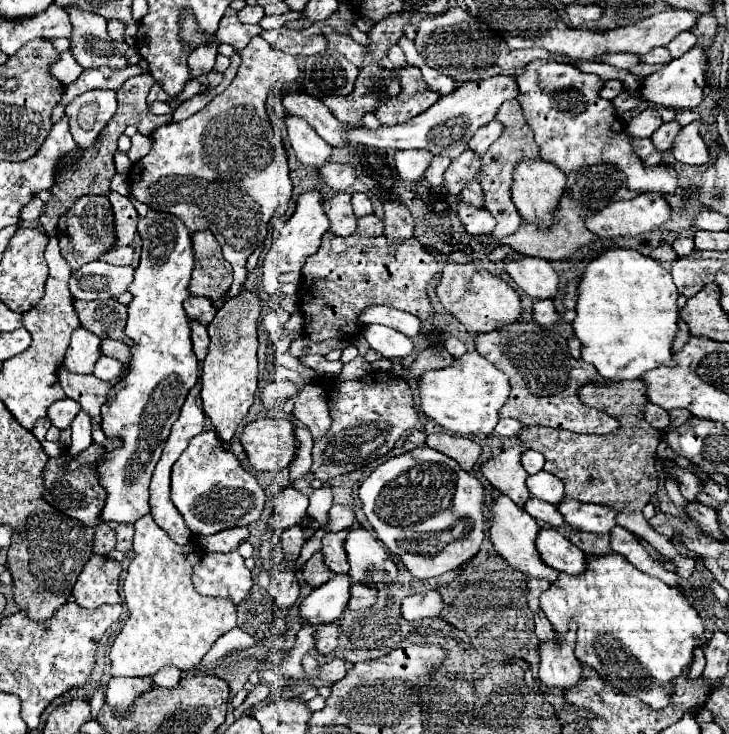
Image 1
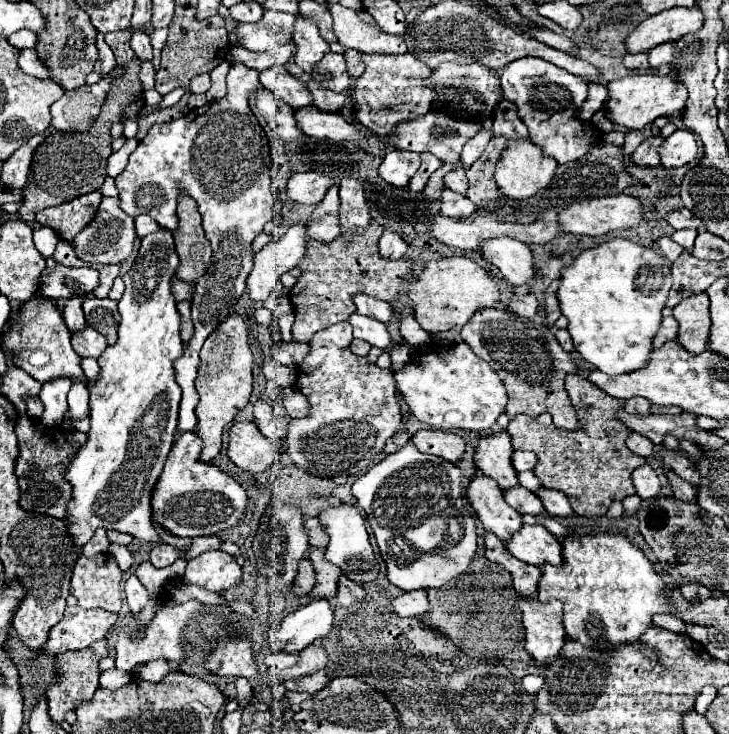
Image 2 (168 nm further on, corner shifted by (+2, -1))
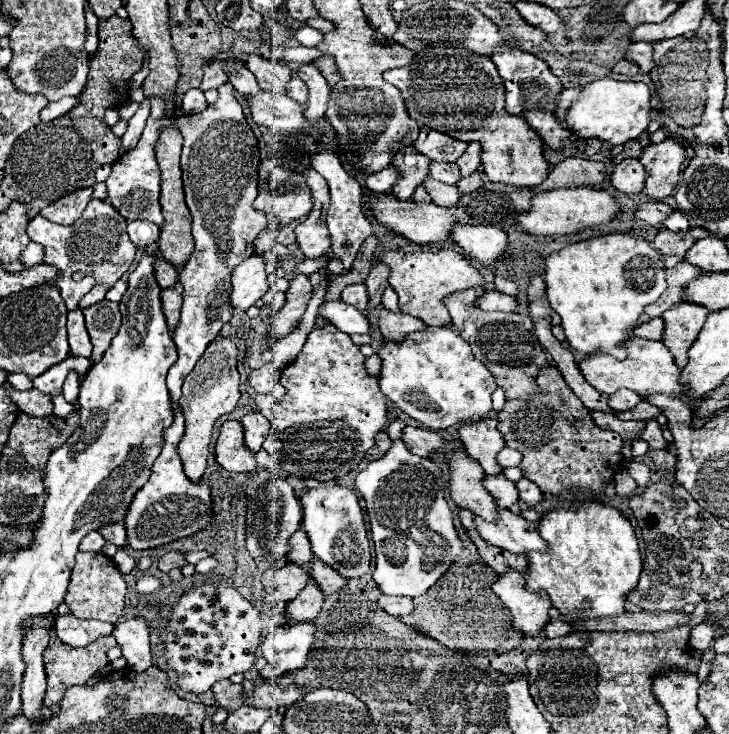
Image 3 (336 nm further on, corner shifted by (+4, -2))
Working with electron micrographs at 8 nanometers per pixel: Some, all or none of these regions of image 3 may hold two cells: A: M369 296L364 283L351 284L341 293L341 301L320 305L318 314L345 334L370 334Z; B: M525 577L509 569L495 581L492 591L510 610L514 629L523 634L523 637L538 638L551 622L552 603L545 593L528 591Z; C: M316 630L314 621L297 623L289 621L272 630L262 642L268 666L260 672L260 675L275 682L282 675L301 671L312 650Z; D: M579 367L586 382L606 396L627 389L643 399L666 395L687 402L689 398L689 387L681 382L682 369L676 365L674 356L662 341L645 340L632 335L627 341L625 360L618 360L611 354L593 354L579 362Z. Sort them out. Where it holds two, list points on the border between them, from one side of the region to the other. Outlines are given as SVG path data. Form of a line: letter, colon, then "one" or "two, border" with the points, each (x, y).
A: two, border (341, 301), (343, 300), (353, 305), (367, 316)
B: one
C: one
D: one

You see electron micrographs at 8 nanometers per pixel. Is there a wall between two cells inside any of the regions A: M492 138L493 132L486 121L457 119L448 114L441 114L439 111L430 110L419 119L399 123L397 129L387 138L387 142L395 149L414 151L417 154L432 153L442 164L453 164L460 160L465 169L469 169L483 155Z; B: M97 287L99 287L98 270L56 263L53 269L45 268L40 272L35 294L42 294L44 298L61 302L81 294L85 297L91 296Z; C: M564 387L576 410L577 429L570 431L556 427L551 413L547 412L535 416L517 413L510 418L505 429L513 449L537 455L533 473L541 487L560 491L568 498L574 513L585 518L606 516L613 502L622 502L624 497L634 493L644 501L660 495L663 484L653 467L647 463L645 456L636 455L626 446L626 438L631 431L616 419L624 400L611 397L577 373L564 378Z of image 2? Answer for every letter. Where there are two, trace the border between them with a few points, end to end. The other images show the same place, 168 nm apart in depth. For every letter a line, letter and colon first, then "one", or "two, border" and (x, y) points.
A: two, border (486, 125), (480, 128), (463, 145), (460, 159)
B: one
C: two, border (647, 463), (640, 464), (631, 473), (632, 483), (636, 492)

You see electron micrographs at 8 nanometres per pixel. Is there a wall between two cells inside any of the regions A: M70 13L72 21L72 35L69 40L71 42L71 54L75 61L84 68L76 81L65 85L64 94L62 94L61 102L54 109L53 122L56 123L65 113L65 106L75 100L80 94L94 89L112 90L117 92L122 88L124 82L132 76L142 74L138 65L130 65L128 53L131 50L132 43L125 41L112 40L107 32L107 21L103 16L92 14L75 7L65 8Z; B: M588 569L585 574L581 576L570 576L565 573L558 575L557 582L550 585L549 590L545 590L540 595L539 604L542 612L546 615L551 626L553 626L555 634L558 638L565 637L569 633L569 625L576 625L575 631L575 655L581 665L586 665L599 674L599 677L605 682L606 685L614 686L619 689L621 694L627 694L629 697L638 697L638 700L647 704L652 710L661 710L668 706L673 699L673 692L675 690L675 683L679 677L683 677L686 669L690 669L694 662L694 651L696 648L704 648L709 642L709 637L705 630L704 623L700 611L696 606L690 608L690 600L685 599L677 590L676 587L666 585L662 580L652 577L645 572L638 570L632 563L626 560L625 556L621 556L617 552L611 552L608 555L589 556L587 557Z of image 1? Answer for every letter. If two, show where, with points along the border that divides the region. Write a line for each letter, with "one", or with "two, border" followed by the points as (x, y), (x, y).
A: two, border (130, 65), (119, 69), (112, 69), (107, 66), (84, 69)
B: one

